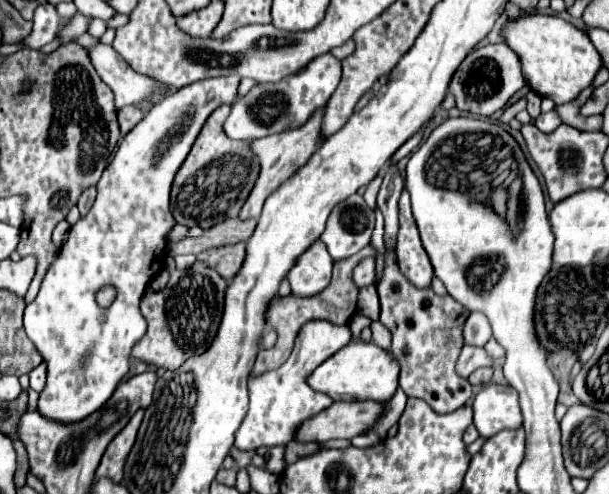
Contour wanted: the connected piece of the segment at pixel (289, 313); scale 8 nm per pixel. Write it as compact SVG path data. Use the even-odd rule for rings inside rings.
M364 247L364 251L360 251L360 255L352 255L352 259L342 259L342 261L336 261L334 263L334 271L332 271L332 283L320 293L320 295L314 295L314 297L308 297L308 299L300 299L300 297L278 297L276 303L272 303L272 311L268 313L268 325L274 327L278 331L278 341L272 349L266 349L266 351L260 351L260 355L256 357L256 365L254 365L254 373L256 375L262 375L266 371L272 371L272 369L278 369L286 359L288 355L292 353L292 347L294 347L294 341L296 341L296 335L300 331L300 327L306 323L306 321L312 321L312 319L326 319L326 321L332 321L336 325L346 325L350 321L350 317L354 315L356 311L356 299L358 299L359 289L352 283L350 275L352 275L352 267L356 267L356 263L364 257L372 255L372 247Z

